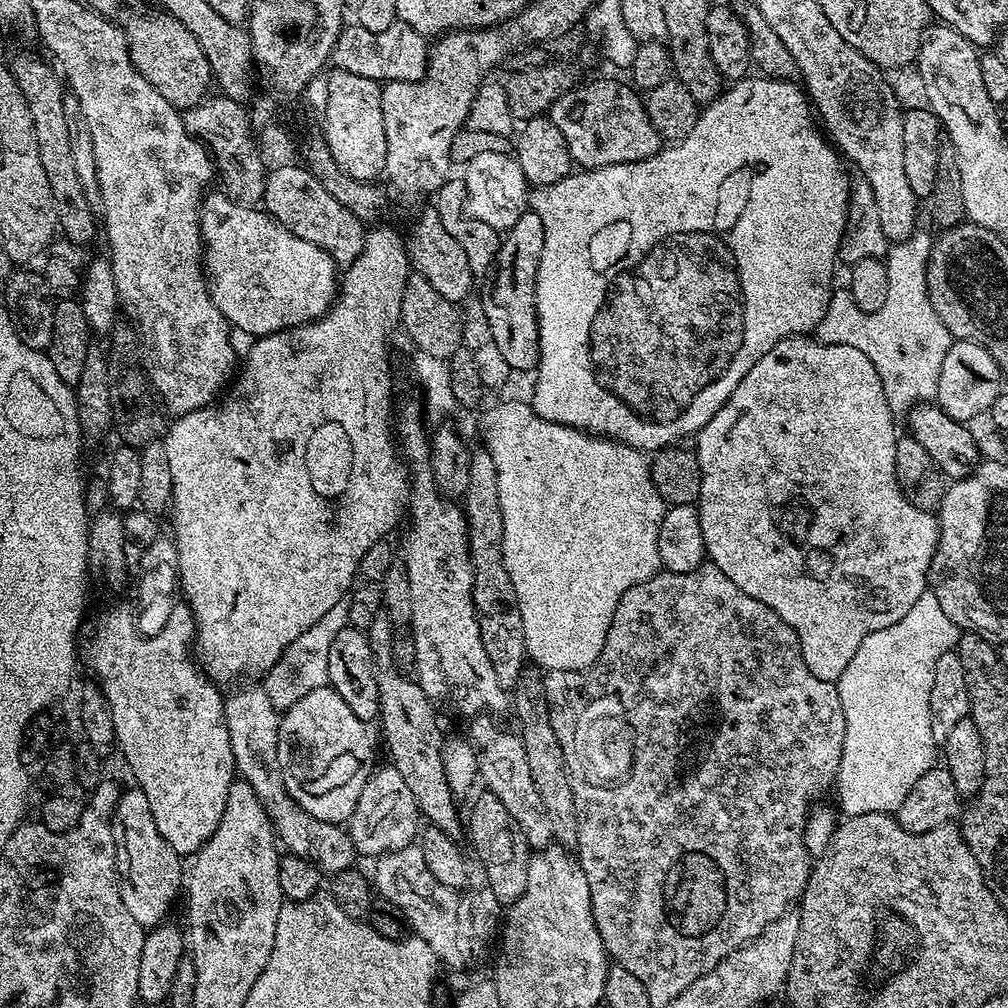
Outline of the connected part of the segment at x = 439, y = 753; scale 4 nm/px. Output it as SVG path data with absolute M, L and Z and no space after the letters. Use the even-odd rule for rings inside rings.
M381 614L370 622L366 629L370 642L370 650L376 659L379 671L376 673L378 694L380 695L380 715L378 725L384 731L384 744L388 747L391 767L402 774L410 794L414 794L419 815L428 819L427 823L447 836L459 837L462 832L462 812L456 809L457 797L453 795L450 783L446 780L443 770L443 752L446 736L440 733L440 720L435 704L426 698L422 686L415 679L409 678L403 672L397 672L392 666L392 637L394 629L388 617Z

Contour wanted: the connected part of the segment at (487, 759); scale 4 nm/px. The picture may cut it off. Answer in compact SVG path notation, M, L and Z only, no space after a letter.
M501 731L495 741L479 749L479 779L484 780L483 787L494 794L494 798L502 801L502 806L510 810L510 818L518 822L522 834L526 834L529 849L547 848L553 843L550 817L542 806L542 798L538 798L538 786L534 786L534 778L530 778L530 765L526 763L526 746L522 746L519 735L515 731Z

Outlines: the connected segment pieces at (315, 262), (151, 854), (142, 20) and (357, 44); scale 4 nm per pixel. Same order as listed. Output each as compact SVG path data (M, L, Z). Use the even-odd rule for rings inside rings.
M209 191L199 205L200 236L204 239L204 266L208 282L208 293L212 296L214 306L218 306L218 310L226 317L229 325L237 333L239 333L238 331L245 332L248 338L259 338L261 336L269 336L285 328L294 328L298 324L307 324L310 320L317 320L319 316L325 316L328 313L328 309L331 308L333 300L338 295L338 266L332 261L332 256L326 254L326 250L314 246L314 242L306 242L302 238L290 234L290 230L286 230L273 216L269 216L267 212L259 207L247 204L233 204L230 197L225 196L223 191L215 191Z
M139 786L125 787L120 793L118 804L112 815L112 833L116 843L116 876L120 879L120 893L122 902L130 914L134 914L134 922L138 922L145 928L155 928L157 924L165 919L164 916L172 908L172 903L176 900L176 895L182 892L182 868L180 864L182 857L175 852L158 834L158 826L154 826L154 814L150 814L150 802L146 802L146 794L142 794Z
M155 11L140 12L128 21L123 21L130 58L138 74L142 74L142 78L146 78L146 82L150 82L150 86L154 86L154 90L166 98L166 102L175 108L187 110L209 95L208 84L210 88L213 83L212 71L198 38L194 38L194 34L190 34L182 22L167 12Z
M399 20L382 31L370 31L355 22L345 25L336 39L330 57L335 69L340 68L347 73L387 83L423 79L428 71L429 59L429 41L423 35L414 34L409 24Z

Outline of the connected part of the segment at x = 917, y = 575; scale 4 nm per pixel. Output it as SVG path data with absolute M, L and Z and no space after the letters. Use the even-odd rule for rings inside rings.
M805 334L787 336L786 339L779 340L774 346L770 346L770 350L766 350L766 354L762 354L762 358L758 358L758 362L754 362L754 366L750 366L750 374L746 374L746 378L742 378L742 382L738 382L734 394L730 394L730 398L721 406L718 414L714 414L714 418L710 418L710 422L706 422L706 426L702 426L702 430L695 433L694 436L694 441L696 440L694 451L698 458L698 466L702 470L698 507L707 559L716 564L718 570L722 570L722 574L726 574L726 578L730 578L730 582L734 582L734 586L738 586L738 590L750 594L750 598L758 598L758 602L766 602L766 606L770 606L770 610L774 610L774 614L778 614L778 618L782 618L782 622L786 622L786 626L790 626L790 630L794 630L794 634L798 634L798 642L802 646L802 658L806 658L806 667L810 669L810 674L814 674L814 678L833 682L840 681L846 666L850 666L850 658L854 658L854 654L858 654L858 646L862 646L865 638L878 630L886 630L886 626L894 626L894 622L906 618L906 614L910 614L910 606L914 606L914 602L918 602L918 598L922 598L922 594L928 588L928 571L936 554L936 548L940 544L940 521L933 513L918 510L913 506L905 489L901 488L894 470L891 466L886 467L886 454L892 453L898 439L896 424L892 419L894 419L894 413L882 390L882 378L878 378L878 370L874 370L874 362L870 362L870 358L866 358L866 354L862 354L862 350L854 350L854 346L824 344L817 338Z

